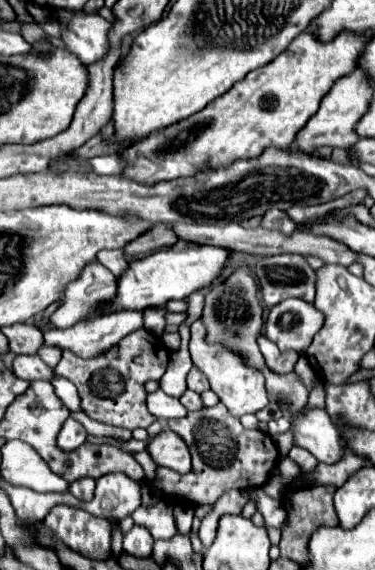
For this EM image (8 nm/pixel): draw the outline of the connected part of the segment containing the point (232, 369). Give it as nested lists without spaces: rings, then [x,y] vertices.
[[[195,320],[191,326],[191,342],[189,342],[189,352],[193,358],[193,364],[205,372],[205,376],[211,382],[211,390],[219,396],[219,400],[231,410],[231,414],[235,418],[241,418],[243,414],[255,414],[261,408],[265,408],[269,404],[269,396],[265,392],[263,386],[263,376],[245,366],[243,360],[239,358],[239,354],[223,348],[223,346],[215,346],[215,344],[207,344],[205,342],[205,326],[201,320]]]

